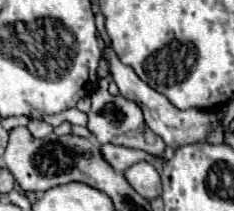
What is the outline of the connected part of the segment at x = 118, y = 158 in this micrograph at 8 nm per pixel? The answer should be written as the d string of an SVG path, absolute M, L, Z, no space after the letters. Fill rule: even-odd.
M103 144L101 146L101 154L107 160L107 164L115 170L115 172L123 172L129 166L133 166L139 160L149 160L149 162L161 162L149 154L145 154L143 150L133 150L133 148L125 148L125 146L113 146L113 144Z

